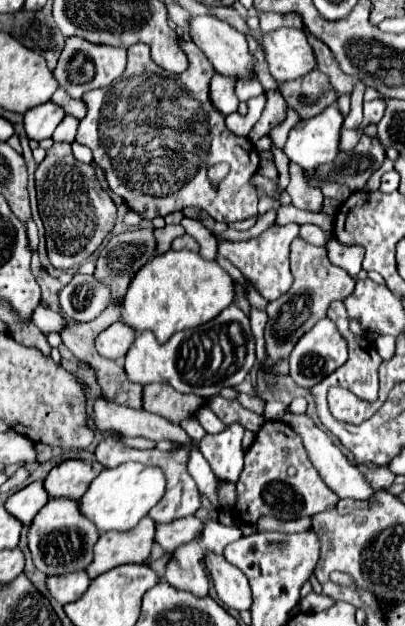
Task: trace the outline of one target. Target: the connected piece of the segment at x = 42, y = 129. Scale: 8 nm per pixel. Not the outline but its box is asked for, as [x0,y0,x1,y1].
[25,101,65,141]

